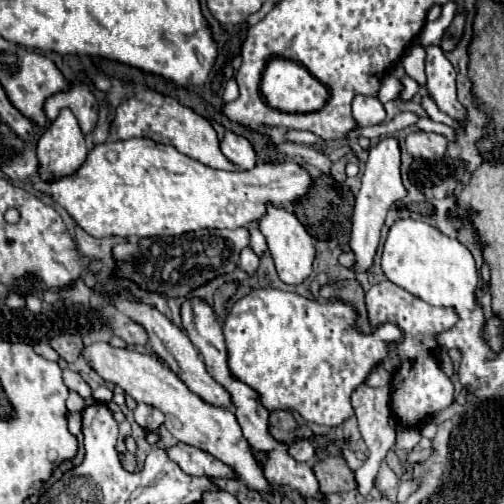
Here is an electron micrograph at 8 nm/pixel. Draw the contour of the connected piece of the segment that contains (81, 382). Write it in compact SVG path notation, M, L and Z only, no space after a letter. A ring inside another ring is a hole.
M65 369L65 371L63 371L63 381L65 381L65 385L67 385L69 391L79 393L83 399L91 399L91 397L93 397L91 387L85 383L85 379L83 379L79 373L75 373L75 371L71 371L71 369Z

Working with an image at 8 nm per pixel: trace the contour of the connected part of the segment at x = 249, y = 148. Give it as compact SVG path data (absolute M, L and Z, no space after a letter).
M227 131L221 141L221 151L227 159L237 163L241 169L253 169L257 165L257 153L255 153L251 141L245 139L243 135L235 135L235 133Z

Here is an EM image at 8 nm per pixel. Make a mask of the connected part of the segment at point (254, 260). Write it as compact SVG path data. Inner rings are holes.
M249 245L249 247L245 247L245 249L241 251L239 267L241 267L241 269L245 269L245 271L249 271L249 273L255 273L255 269L259 267L259 257L257 257L257 255L255 255L255 251L251 249L251 245Z

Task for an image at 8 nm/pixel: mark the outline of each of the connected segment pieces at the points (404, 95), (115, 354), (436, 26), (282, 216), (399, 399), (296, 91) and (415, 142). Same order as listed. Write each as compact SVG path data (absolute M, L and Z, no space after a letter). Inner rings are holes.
M405 75L400 81L403 89L399 91L399 101L411 101L419 93L420 86L408 75Z
M95 341L91 345L85 345L81 355L87 359L91 369L97 371L97 375L101 375L105 381L113 385L119 385L137 403L147 403L147 405L157 407L165 415L167 429L171 431L175 439L179 439L181 443L199 447L211 453L213 457L221 459L223 463L231 465L239 481L243 481L247 487L257 489L261 493L273 491L273 487L263 477L263 469L259 467L259 463L255 461L251 453L251 445L243 439L241 427L235 415L231 413L231 409L213 407L205 403L201 397L191 393L187 385L169 367L165 367L155 355L139 353L133 349L117 349L107 341Z
M445 4L442 6L442 13L439 19L435 21L426 21L424 24L419 38L421 45L439 45L443 33L447 30L447 27L451 24L455 12L452 12L452 4Z
M267 205L265 215L259 219L259 229L267 239L267 247L273 255L273 261L275 261L275 267L277 267L281 281L301 283L303 279L307 279L309 273L311 273L315 247L313 247L313 237L305 231L305 227L299 223L299 219L283 207Z
M381 281L367 291L367 313L373 327L381 323L395 323L403 339L397 343L397 351L401 357L401 369L393 377L393 393L391 393L391 409L395 419L403 427L417 427L423 419L435 415L439 409L445 409L453 403L453 385L449 377L439 369L437 359L437 341L435 333L447 331L457 323L457 315L453 309L441 309L419 301L419 297L399 289L391 281Z
M271 57L263 69L261 75L261 95L265 97L267 105L279 111L289 113L309 113L317 111L327 101L327 89L323 83L319 83L301 63L283 59L283 57Z
M415 131L407 137L407 151L421 159L441 159L447 151L447 139L437 133Z

